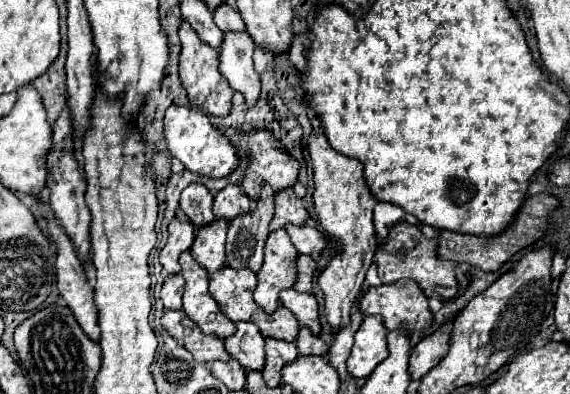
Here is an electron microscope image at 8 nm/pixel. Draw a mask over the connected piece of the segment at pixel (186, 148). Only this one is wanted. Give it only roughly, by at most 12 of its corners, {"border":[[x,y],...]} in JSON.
{"border":[[171,105],[163,137],[189,171],[225,177],[235,147],[205,113]]}

